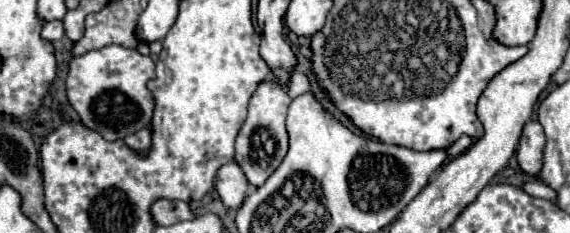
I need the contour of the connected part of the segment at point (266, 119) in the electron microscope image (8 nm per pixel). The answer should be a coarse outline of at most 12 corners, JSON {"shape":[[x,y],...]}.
{"shape":[[261,82],[235,142],[255,188],[287,154],[289,96]]}

